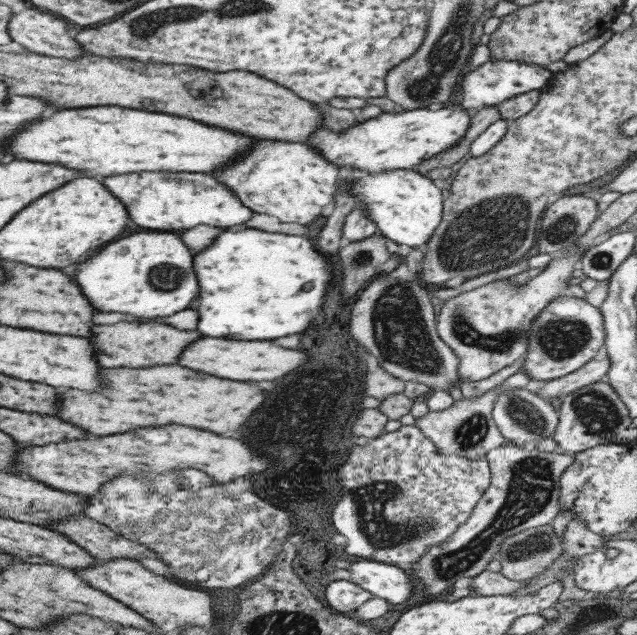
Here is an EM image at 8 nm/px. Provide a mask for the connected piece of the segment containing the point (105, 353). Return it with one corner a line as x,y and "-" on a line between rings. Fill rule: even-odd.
117,322
111,326
93,326
95,336
91,336
93,346
97,346
97,360
101,368
141,368
141,366
159,366
159,364
175,364
185,346
201,338
199,332
175,330
161,322

